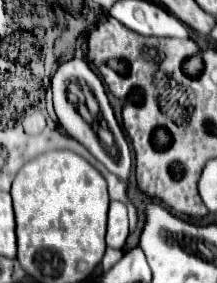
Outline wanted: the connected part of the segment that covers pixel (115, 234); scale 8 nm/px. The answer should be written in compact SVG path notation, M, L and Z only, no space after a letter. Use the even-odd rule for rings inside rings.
M120 201L110 203L108 211L108 233L106 233L106 245L112 249L122 249L128 237L128 213L126 207Z

